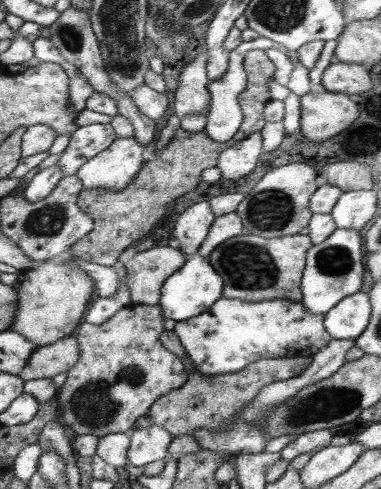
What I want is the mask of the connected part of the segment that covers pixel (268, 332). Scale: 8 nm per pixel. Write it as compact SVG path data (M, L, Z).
M221 296L209 310L176 321L172 330L192 363L207 377L241 371L260 359L312 357L332 338L325 329L324 315L307 313L301 302L288 299L255 303Z

